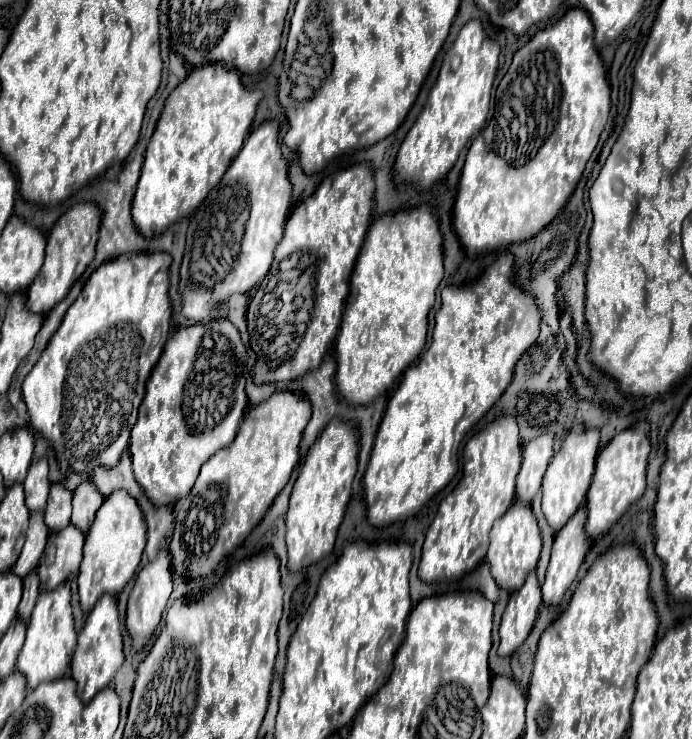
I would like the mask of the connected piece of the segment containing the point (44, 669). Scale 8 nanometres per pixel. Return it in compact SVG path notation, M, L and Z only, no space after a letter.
M64 582L52 592L40 592L40 598L32 612L26 632L26 642L22 646L16 664L18 672L26 676L28 690L34 690L44 680L62 678L70 666L74 648L76 648L76 630L74 630L74 618L70 608L70 584Z

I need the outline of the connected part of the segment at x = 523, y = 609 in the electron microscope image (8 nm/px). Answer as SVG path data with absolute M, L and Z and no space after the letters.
M530 572L524 586L510 594L508 606L504 610L498 646L500 656L510 656L516 648L522 646L522 642L528 638L536 622L540 604L542 604L540 584L536 580L536 572Z

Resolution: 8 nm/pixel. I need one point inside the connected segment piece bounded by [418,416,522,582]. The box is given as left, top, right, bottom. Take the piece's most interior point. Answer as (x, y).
(456, 542)

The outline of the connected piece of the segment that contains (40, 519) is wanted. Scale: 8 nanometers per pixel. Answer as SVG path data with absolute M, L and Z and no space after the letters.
M36 512L36 514L30 516L30 526L28 526L28 532L26 532L26 542L24 542L22 554L12 568L12 572L16 576L24 578L26 574L30 574L38 566L38 560L44 552L46 540L48 540L48 528L44 524L44 514Z

